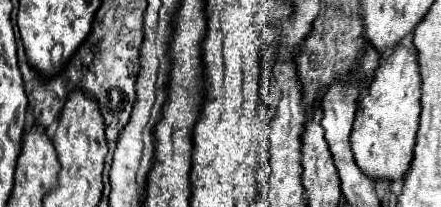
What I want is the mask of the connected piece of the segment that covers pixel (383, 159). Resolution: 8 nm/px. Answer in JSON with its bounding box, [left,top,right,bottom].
[350,44,422,182]

